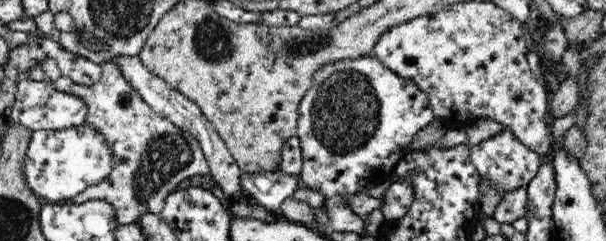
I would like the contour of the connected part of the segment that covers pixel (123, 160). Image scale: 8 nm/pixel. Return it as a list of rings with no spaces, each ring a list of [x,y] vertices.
[[[115,62],[103,65],[101,79],[96,84],[76,84],[67,76],[59,77],[53,84],[56,90],[69,92],[86,103],[84,123],[93,126],[106,139],[113,157],[110,174],[74,196],[72,202],[82,204],[87,200],[106,199],[116,211],[118,224],[132,224],[146,212],[159,215],[166,196],[175,192],[182,180],[209,173],[206,157],[195,137],[154,112],[126,82]]]

